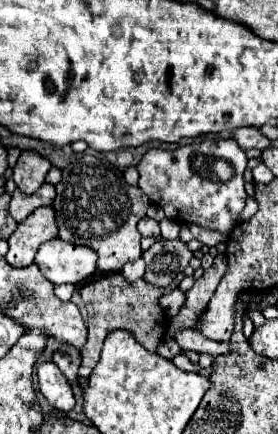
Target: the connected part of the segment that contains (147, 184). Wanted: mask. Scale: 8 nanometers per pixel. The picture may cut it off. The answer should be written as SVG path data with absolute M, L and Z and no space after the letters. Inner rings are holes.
M233 138L203 140L179 146L175 150L151 148L143 154L137 164L139 170L139 188L149 196L151 202L159 204L169 220L177 224L197 224L205 230L217 230L221 234L229 234L237 224L239 214L245 208L245 178L243 172L247 168L247 156L239 146L235 146ZM225 160L233 174L229 180L219 180L215 176L215 162Z

